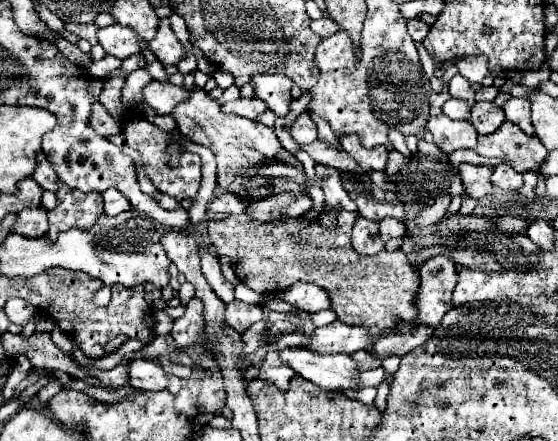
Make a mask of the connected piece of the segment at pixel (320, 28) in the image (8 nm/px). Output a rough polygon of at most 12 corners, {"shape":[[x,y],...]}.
{"shape":[[328,17],[312,21],[310,27],[316,35],[334,35],[340,29]]}

